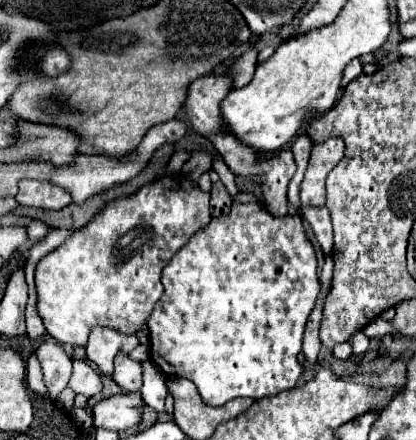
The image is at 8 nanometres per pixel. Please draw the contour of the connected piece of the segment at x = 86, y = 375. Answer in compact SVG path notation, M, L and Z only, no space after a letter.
M74 361L74 371L72 377L68 381L68 387L78 393L78 395L86 395L86 397L94 397L96 393L102 391L102 379L98 375L98 371L92 369L92 365L88 361Z

